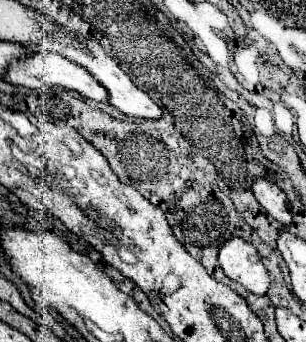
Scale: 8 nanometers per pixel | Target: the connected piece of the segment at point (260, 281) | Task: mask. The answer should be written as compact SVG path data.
M233 237L219 249L219 267L223 273L241 283L247 291L255 295L265 295L269 289L269 275L253 243Z

